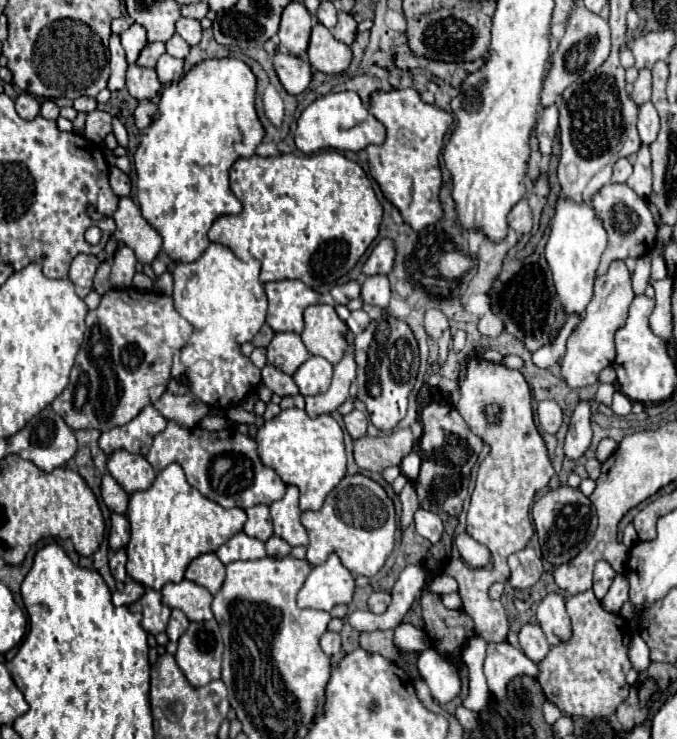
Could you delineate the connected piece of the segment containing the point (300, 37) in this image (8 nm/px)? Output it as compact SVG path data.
M290 2L282 12L282 22L278 30L280 46L298 56L304 58L310 42L310 30L312 30L312 16L300 2Z

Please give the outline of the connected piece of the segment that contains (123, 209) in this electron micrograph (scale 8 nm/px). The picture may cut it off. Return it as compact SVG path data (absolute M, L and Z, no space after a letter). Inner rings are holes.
M120 198L118 210L112 214L112 218L116 222L116 240L130 246L140 264L152 264L162 250L162 238L146 222L132 198Z

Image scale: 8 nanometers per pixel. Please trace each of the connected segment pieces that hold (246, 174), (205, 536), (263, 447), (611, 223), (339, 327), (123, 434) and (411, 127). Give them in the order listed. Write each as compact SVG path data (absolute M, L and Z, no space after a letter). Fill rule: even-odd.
M318 152L312 156L280 154L276 158L238 158L230 170L230 188L244 208L238 216L216 218L208 238L210 242L222 242L228 246L240 260L256 258L262 264L260 282L294 278L302 280L312 290L324 284L334 286L364 256L368 246L374 242L382 220L382 204L378 202L366 172L338 152Z
M170 464L168 468L158 472L154 484L148 490L134 492L130 496L128 522L130 522L130 542L126 546L128 576L144 584L146 588L162 590L162 586L168 582L180 582L184 578L188 564L194 558L198 558L200 554L216 552L224 542L228 542L228 538L242 532L242 526L246 522L246 512L242 508L222 508L220 504L204 498L196 488L192 488L186 482L186 476L180 464Z
M298 408L282 410L276 418L258 428L254 440L258 444L262 464L272 468L284 484L298 486L300 510L320 510L328 492L346 476L344 434L330 414L310 418Z
M606 184L592 200L598 216L604 222L604 228L608 232L608 248L602 254L602 262L596 270L596 274L604 274L614 260L626 260L626 258L640 258L648 254L656 246L656 224L654 218L646 206L646 202L630 190L626 184Z
M314 304L304 310L302 342L314 356L326 358L330 364L338 364L346 350L348 326L338 318L334 306Z
M146 406L134 420L124 426L102 432L100 448L110 456L116 450L128 450L132 454L148 454L152 440L166 428L166 418L154 408Z
M412 88L374 92L370 112L386 126L386 142L366 148L372 178L378 182L384 196L400 210L404 222L414 230L438 222L444 216L438 196L442 188L440 150L444 134L452 124L452 114L422 102L420 94Z

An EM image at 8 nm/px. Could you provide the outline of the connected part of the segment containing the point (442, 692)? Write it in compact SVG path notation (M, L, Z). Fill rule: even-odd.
M434 648L420 654L418 672L428 684L434 700L438 700L440 704L446 704L458 696L460 678L456 668L444 656L434 652Z

